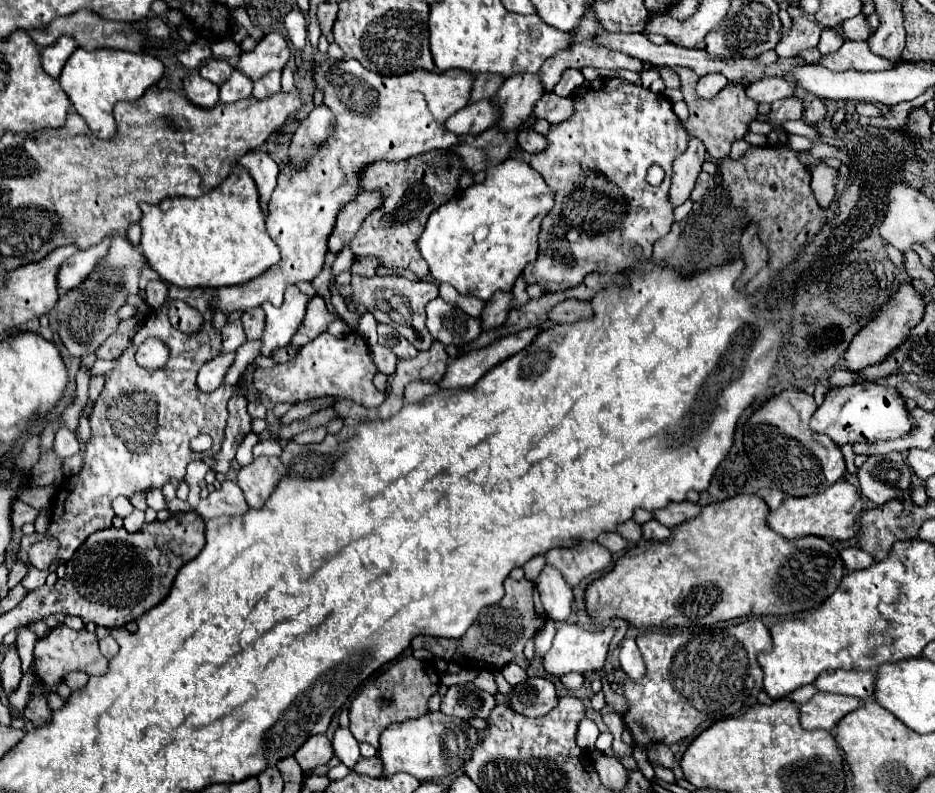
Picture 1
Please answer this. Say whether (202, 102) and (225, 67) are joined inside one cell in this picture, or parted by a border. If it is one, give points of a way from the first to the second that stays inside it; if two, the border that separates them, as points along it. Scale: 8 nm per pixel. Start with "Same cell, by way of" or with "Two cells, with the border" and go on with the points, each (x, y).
Two cells, with the border (197, 70), (198, 73), (200, 73), (200, 75), (203, 78), (205, 78), (205, 80), (213, 82), (213, 84), (216, 84), (220, 87)

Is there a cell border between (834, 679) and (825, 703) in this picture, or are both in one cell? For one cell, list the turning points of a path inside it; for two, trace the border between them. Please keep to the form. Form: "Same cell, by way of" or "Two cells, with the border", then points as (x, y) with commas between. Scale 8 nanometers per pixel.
Two cells, with the border (818, 691), (827, 694), (844, 694), (847, 696), (854, 696), (855, 698), (860, 698), (864, 701)

